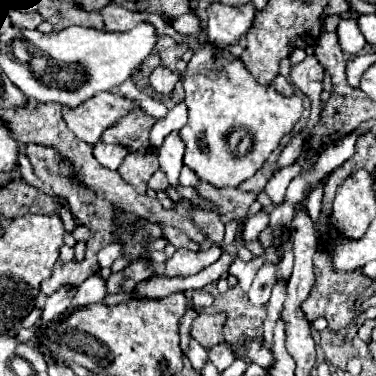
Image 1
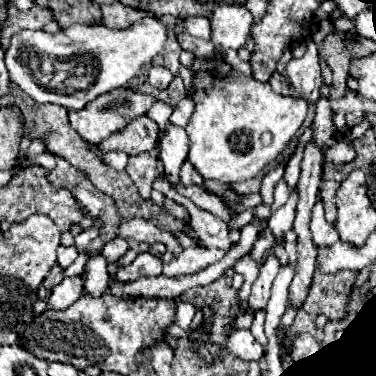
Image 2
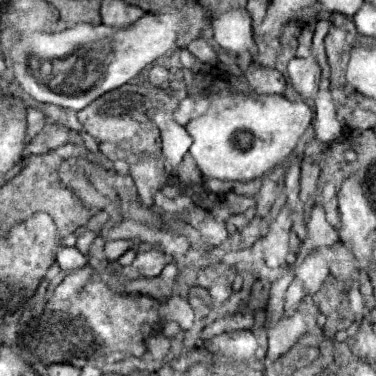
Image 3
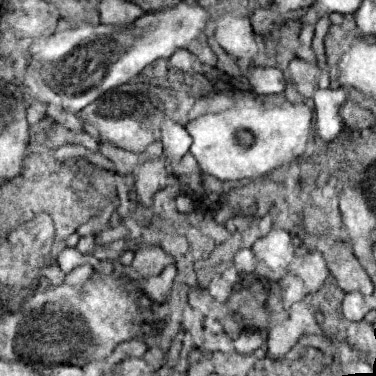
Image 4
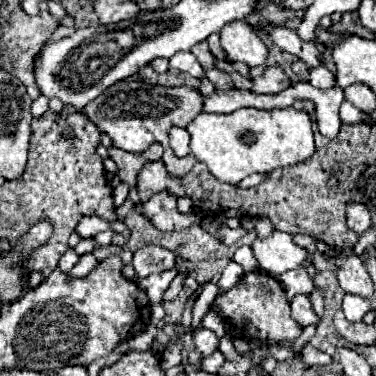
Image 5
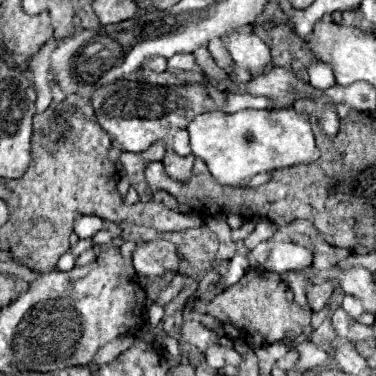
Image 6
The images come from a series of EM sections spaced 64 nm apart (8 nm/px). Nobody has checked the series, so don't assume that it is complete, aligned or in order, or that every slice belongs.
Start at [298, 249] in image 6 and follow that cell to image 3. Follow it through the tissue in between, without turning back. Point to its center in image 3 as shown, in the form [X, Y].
[277, 241]

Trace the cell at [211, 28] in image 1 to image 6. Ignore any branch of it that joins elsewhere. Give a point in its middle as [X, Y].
[250, 51]

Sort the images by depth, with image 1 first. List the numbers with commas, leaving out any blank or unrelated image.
1, 2, 3, 4, 5, 6

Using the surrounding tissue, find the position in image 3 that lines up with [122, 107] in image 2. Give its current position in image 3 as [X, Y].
[122, 107]

